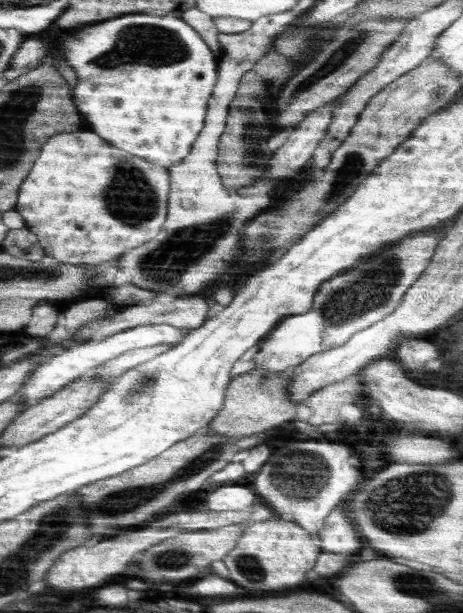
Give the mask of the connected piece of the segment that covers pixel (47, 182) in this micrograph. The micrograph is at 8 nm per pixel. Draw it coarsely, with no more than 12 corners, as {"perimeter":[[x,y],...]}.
{"perimeter":[[99,138],[42,146],[16,206],[79,266],[149,242],[168,169]]}

